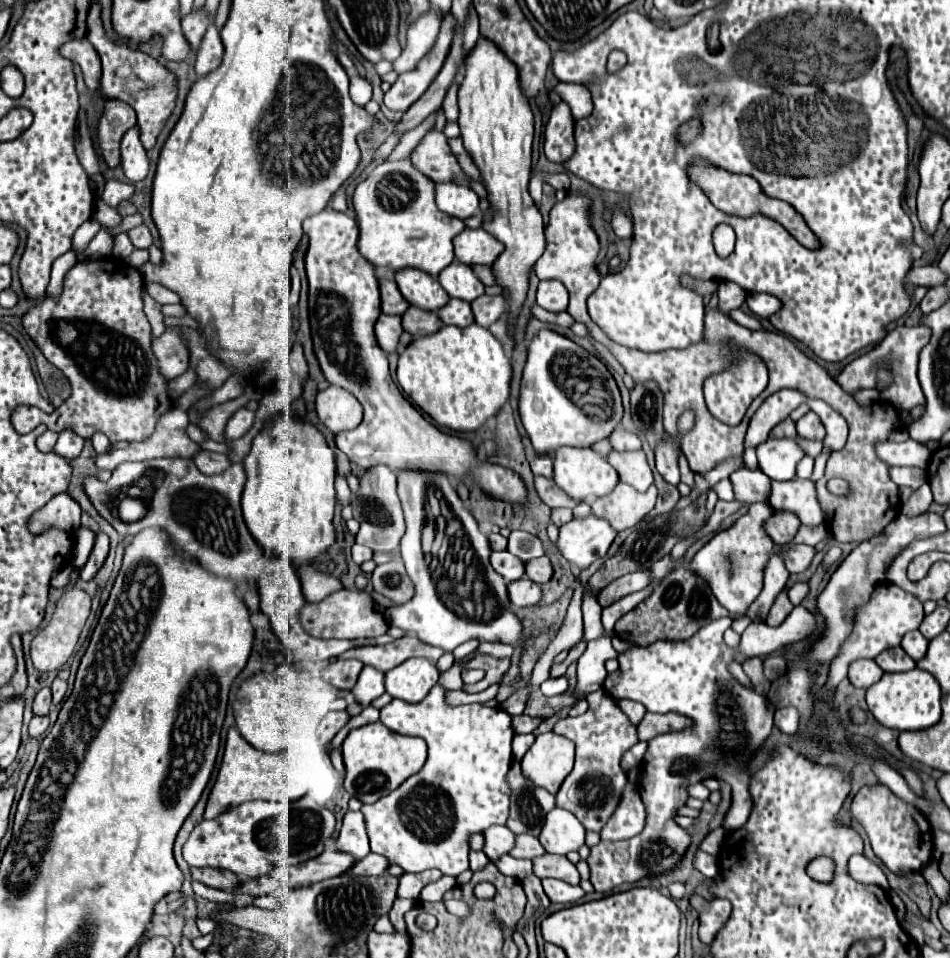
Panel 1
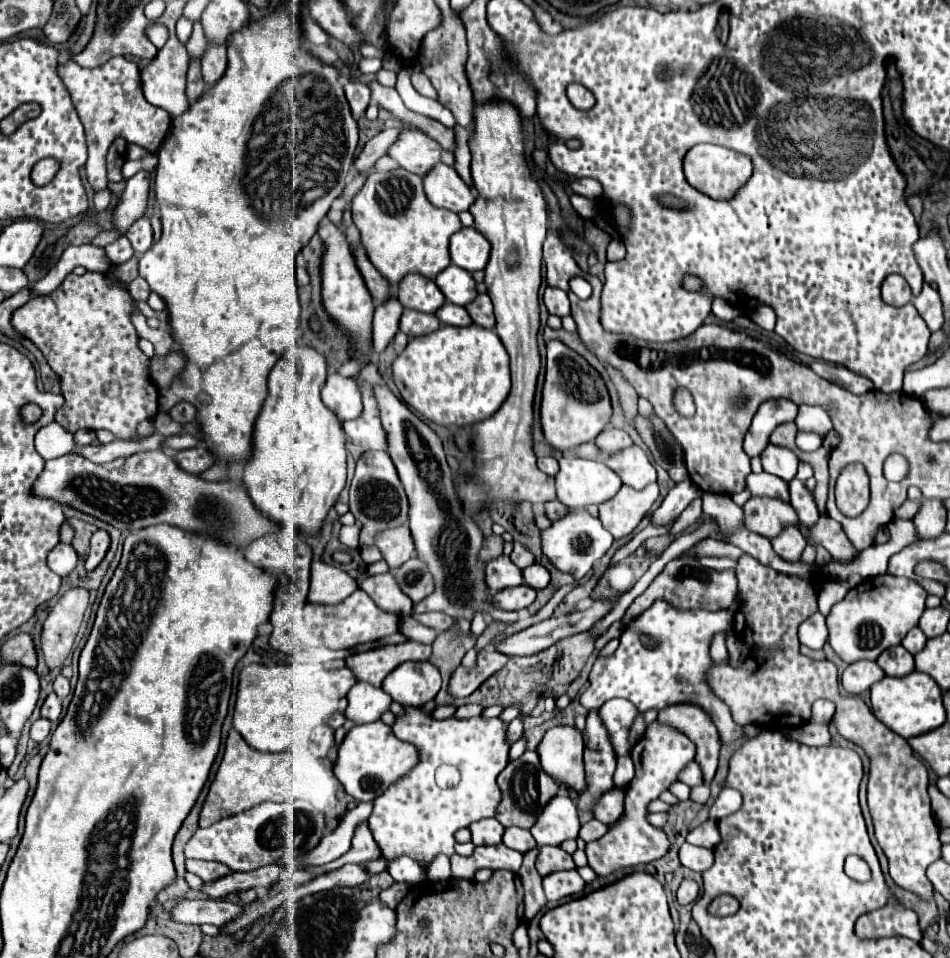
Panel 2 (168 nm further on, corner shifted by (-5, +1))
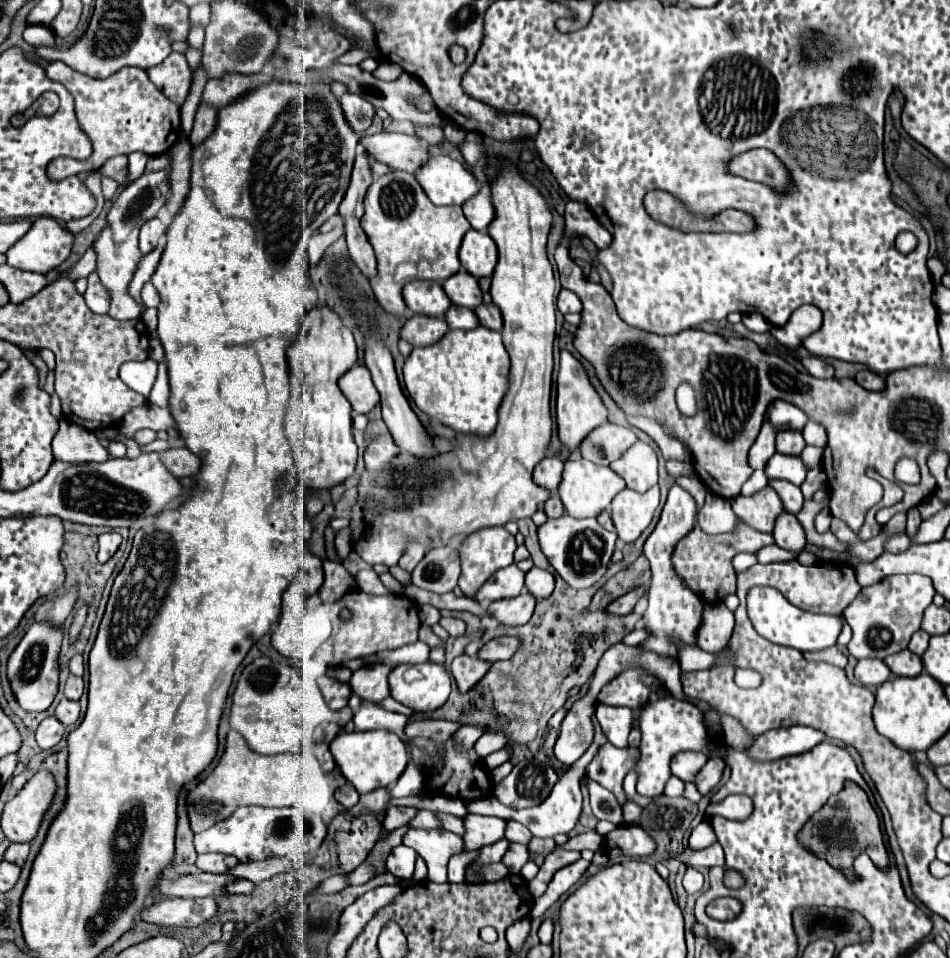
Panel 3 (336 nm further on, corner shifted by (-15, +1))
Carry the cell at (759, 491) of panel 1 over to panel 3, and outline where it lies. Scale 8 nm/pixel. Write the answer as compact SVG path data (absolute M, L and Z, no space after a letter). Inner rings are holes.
M773 480L769 482L769 486L779 494L783 506L785 506L785 512L791 512L791 514L797 514L803 506L803 494L801 490L791 484L791 482L785 482L785 480Z

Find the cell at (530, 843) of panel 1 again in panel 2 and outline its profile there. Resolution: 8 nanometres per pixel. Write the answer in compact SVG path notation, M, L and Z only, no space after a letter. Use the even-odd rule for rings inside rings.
M505 828L505 834L503 834L503 844L509 846L511 850L517 850L521 854L537 848L537 842L533 840L531 832L529 830L523 830L523 828Z

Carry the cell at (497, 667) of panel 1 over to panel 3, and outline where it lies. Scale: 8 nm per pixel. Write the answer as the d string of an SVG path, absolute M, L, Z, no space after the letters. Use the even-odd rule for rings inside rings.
M457 656L453 660L453 666L451 666L451 672L453 672L453 678L459 686L461 692L467 692L471 690L483 676L485 672L489 670L489 662L485 660L479 660L479 658L469 658L469 656Z

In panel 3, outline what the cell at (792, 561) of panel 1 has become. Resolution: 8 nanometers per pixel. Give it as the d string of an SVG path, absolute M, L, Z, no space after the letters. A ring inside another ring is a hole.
M781 514L777 520L775 520L775 530L773 530L773 538L775 538L775 544L779 548L785 548L785 550L791 550L791 552L801 552L803 546L807 544L805 542L805 532L799 524L799 520L793 516L793 514Z

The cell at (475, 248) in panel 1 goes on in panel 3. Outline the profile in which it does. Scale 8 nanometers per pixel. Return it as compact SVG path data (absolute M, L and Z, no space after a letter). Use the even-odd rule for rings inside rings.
M469 230L459 248L459 260L471 276L491 276L497 264L497 246L487 232Z

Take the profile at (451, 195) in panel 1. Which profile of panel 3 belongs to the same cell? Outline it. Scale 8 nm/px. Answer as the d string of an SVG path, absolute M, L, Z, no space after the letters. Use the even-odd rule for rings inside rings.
M429 156L427 164L415 172L415 178L437 206L461 206L481 188L471 170L449 156Z

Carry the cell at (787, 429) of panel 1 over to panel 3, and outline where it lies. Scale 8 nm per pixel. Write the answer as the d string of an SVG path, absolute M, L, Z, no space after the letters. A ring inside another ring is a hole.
M783 430L777 434L777 452L783 452L787 456L797 456L805 448L805 440L801 432L797 430Z

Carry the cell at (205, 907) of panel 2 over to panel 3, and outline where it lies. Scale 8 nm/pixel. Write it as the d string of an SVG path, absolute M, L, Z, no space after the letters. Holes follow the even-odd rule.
M163 898L141 910L139 920L161 926L193 928L217 912L213 898Z

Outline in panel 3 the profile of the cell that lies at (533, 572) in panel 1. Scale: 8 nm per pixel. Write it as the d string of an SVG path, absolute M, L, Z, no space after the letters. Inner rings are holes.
M531 568L525 574L525 588L535 598L547 598L553 592L553 586L555 586L555 578L547 570Z

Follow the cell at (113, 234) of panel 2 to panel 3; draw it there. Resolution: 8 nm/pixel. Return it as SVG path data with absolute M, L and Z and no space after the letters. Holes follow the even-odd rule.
M89 248L89 250L85 252L85 256L69 270L67 278L75 282L75 280L79 280L79 278L87 278L93 270L95 270L95 252L93 252L93 248Z

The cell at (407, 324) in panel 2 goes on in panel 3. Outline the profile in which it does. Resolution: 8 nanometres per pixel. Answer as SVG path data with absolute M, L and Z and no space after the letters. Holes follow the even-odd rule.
M413 316L401 328L401 338L411 346L429 346L435 344L449 330L443 318L429 316Z

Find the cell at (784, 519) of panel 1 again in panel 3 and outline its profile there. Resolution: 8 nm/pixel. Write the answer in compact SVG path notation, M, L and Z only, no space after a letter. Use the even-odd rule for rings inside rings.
M765 486L749 498L737 496L731 500L731 506L745 524L759 532L773 532L775 518L783 512L783 504L771 486Z

